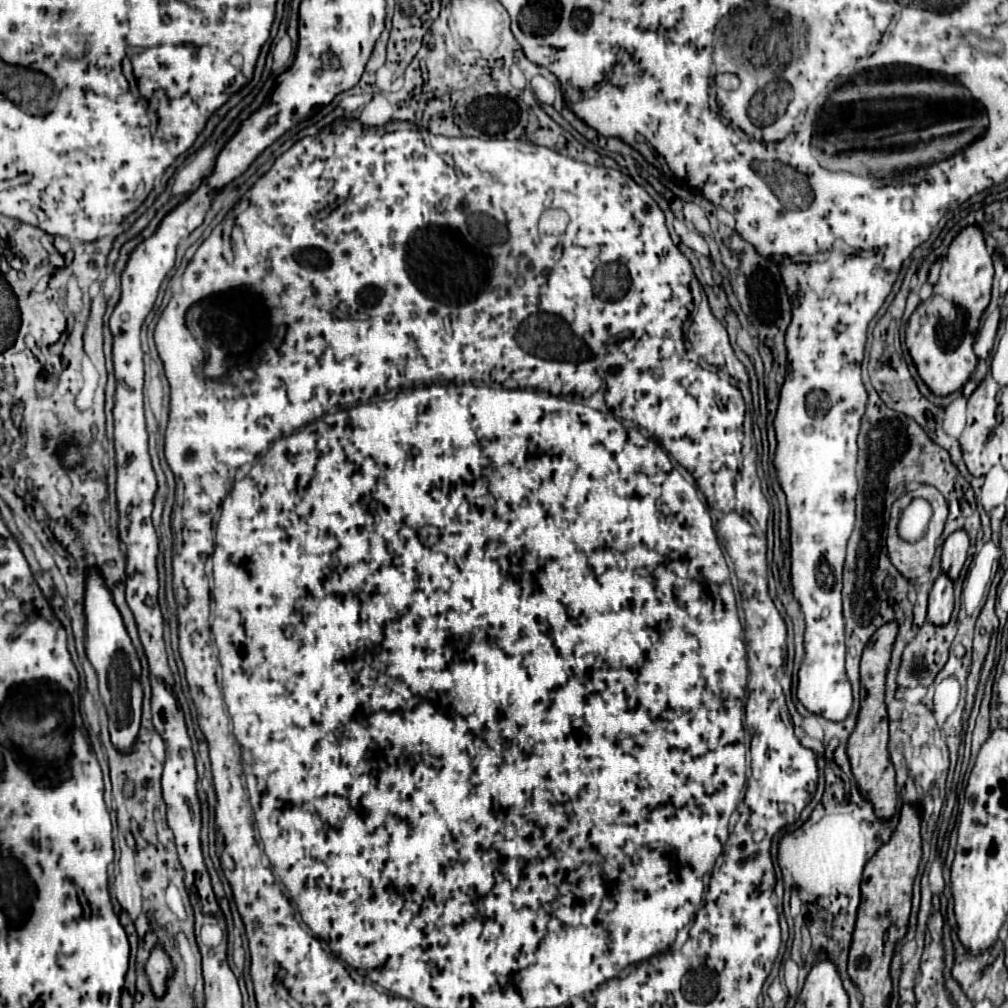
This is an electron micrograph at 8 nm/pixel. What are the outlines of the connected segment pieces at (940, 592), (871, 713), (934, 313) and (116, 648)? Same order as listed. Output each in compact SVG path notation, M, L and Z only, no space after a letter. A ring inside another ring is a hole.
M940 575L930 591L928 599L928 621L942 627L950 621L954 609L954 587L946 575Z
M894 623L884 625L874 633L874 637L868 641L862 653L860 713L846 747L858 791L866 801L872 803L874 813L880 819L892 819L896 813L896 801L898 801L896 787L894 787L894 767L890 765L890 759L888 759L888 715L884 705L884 681L886 681L886 669L890 663L890 651L892 651L896 633L898 633L898 627Z
M964 229L950 245L942 261L940 281L934 285L932 299L920 303L912 313L906 327L906 347L918 369L918 375L934 395L950 395L962 389L976 369L978 357L974 355L974 337L980 317L990 303L992 289L992 257L986 251L984 235L978 229ZM934 297L942 297L944 305L934 307Z
M96 567L88 569L86 579L86 653L96 669L100 681L100 697L110 717L110 737L116 749L130 749L140 729L142 687L140 687L140 661L126 633L122 617L114 607L112 595L102 581Z

